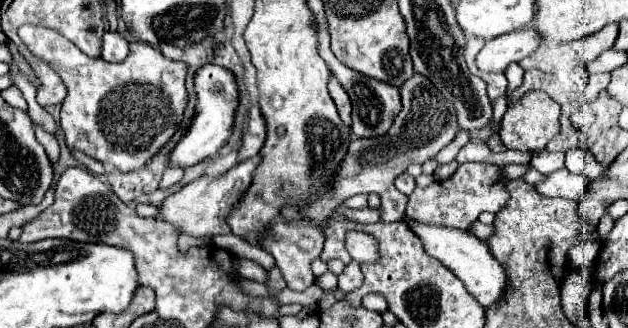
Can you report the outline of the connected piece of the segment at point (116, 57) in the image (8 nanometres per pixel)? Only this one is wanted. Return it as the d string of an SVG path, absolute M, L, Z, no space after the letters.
M119 30L103 34L103 52L101 52L103 60L121 62L127 58L127 54L129 54L129 42Z

